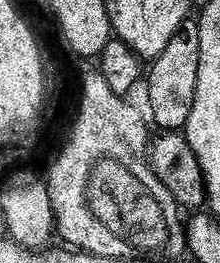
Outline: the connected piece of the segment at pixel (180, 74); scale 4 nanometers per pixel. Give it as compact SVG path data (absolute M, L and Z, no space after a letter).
M186 22L178 30L178 34L174 34L174 38L170 38L170 46L166 46L166 50L162 50L162 54L157 60L151 65L150 71L146 76L146 88L148 84L148 104L152 107L152 114L150 112L151 119L154 121L156 119L156 124L160 130L184 130L187 129L188 119L190 118L190 110L194 106L194 98L196 97L196 87L198 86L198 66L200 65L200 25L196 22Z

